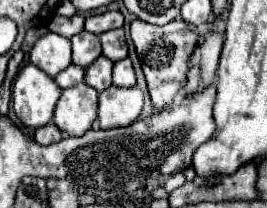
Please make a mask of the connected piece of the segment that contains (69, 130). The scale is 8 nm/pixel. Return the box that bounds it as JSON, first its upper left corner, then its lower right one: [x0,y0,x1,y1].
[53,83,97,135]

